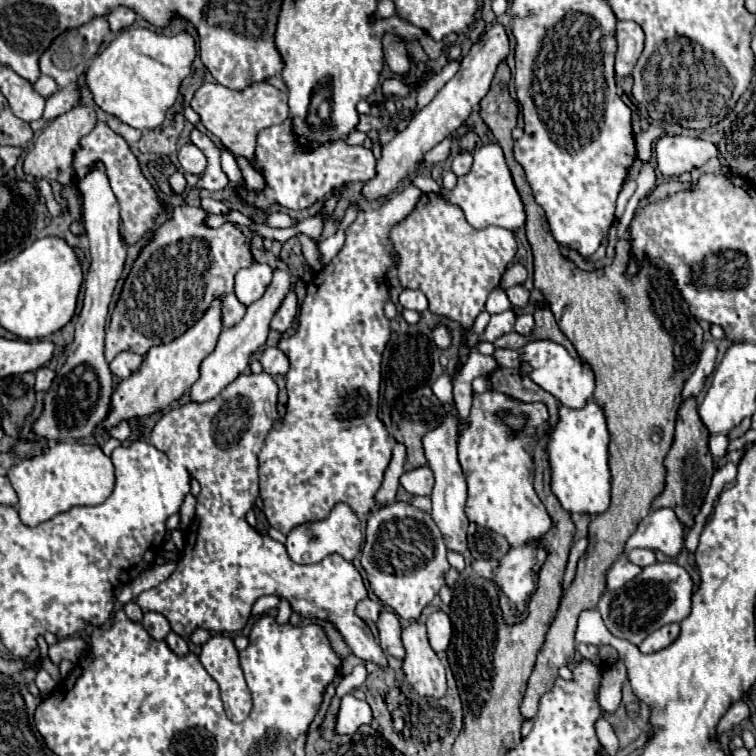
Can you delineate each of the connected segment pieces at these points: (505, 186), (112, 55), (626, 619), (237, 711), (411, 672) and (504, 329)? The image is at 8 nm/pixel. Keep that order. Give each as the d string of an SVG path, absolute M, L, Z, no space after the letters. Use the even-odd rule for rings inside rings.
M482 145L474 153L474 163L470 167L470 173L458 177L458 185L450 191L450 197L446 197L446 199L450 203L462 207L466 221L474 229L500 225L504 229L516 231L516 229L524 227L524 205L522 205L522 199L514 187L512 175L490 175L490 179L492 179L492 187L490 187L490 179L476 177L476 163L478 163L478 175L480 175L480 169L482 169L482 175L490 175L490 145Z
M132 25L120 31L120 35L94 57L86 79L94 91L96 105L106 113L122 119L130 127L154 129L174 105L180 93L180 83L192 73L194 59L196 41L188 31L168 35Z
M654 563L644 567L642 573L624 587L606 591L598 603L598 611L612 635L640 645L652 631L670 623L680 623L688 617L688 611L692 607L692 587L694 583L688 571L678 563Z
M212 635L202 645L200 661L220 685L226 715L232 721L244 721L252 709L252 699L238 665L238 651L232 639L224 635Z
M410 621L410 625L402 629L402 643L406 649L404 673L410 685L422 697L442 697L446 693L444 665L428 643L426 627L418 621Z
M504 311L504 313L492 315L490 321L488 321L488 327L484 329L484 335L480 335L478 341L482 343L482 341L488 341L488 339L498 339L498 337L502 337L504 333L510 333L514 321L516 321L514 311Z

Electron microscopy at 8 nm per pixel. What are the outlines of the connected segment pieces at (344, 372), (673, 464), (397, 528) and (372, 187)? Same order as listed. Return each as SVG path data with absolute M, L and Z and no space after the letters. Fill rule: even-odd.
M408 185L382 207L358 211L356 221L346 229L344 247L320 273L314 275L312 281L308 281L308 293L300 307L296 333L278 343L278 347L290 359L290 371L285 375L288 403L280 429L272 429L266 435L266 443L258 455L258 479L260 497L264 501L264 515L270 527L282 531L284 535L288 535L294 527L302 523L326 519L336 503L348 503L358 517L364 517L376 505L374 495L382 485L382 475L392 457L390 435L376 414L381 384L382 351L390 335L390 321L384 315L384 303L388 299L384 273L390 267L386 245L392 245L388 239L390 227L408 217L412 207L416 207L420 195L420 189ZM358 387L362 387L370 395L367 413L356 419L340 419L340 403L344 403L344 397Z
M696 397L684 399L682 407L678 409L676 435L674 435L672 449L668 451L668 455L664 459L664 467L666 467L666 487L654 499L652 509L660 509L660 507L674 509L676 515L678 515L678 519L686 527L692 527L694 525L694 515L700 511L700 505L704 503L706 491L710 487L710 479L714 475L714 459L710 455L710 449L708 449L708 439L710 439L710 431L700 421Z
M394 503L370 513L366 543L362 547L362 567L368 573L374 595L396 611L402 619L416 619L422 609L438 595L450 565L440 529L430 513L408 503Z
M494 23L478 43L474 43L470 47L470 51L462 57L460 61L460 69L458 73L436 93L436 97L422 109L416 113L416 117L408 123L406 129L402 129L390 143L386 143L382 147L382 159L378 161L376 167L376 177L370 179L364 187L362 187L362 197L364 199L380 199L386 197L388 193L392 193L398 183L410 173L416 171L424 153L430 151L432 147L436 147L442 139L446 139L448 135L452 135L458 127L464 125L464 121L470 117L470 113L474 111L474 107L480 105L480 101L484 99L484 95L490 89L490 81L496 73L496 67L500 61L504 61L504 57L510 53L510 41L508 41L508 31L500 25Z

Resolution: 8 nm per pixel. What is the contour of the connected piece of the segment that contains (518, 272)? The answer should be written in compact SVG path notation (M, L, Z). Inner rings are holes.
M516 263L516 265L510 265L508 267L508 271L504 273L504 277L502 277L502 287L512 287L512 285L516 285L516 283L522 283L526 279L526 269L520 265L520 263Z

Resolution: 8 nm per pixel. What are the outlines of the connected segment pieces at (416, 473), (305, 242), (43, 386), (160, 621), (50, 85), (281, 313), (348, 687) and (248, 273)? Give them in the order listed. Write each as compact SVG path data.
M418 467L402 475L402 487L412 495L430 495L434 487L434 475L428 467Z
M298 233L296 237L298 237L300 245L302 245L302 253L304 253L304 259L306 259L306 267L312 267L314 271L320 271L322 267L320 267L320 263L318 263L320 257L318 257L316 243L314 243L310 237L306 237L304 233Z
M40 367L40 369L36 371L36 385L34 385L34 391L46 391L46 389L50 387L54 375L56 375L56 373L54 373L52 369Z
M144 613L144 619L142 619L142 625L144 629L158 641L162 641L168 633L170 633L170 623L164 615L160 613Z
M40 75L40 77L36 79L36 83L34 83L34 89L36 89L44 99L48 99L48 97L58 89L58 85L56 85L56 81L54 81L52 77Z
M290 289L290 291L288 291L288 295L284 297L282 305L280 305L280 307L278 307L278 311L274 313L274 317L272 317L272 321L270 321L270 327L272 327L274 331L278 331L278 333L286 331L286 329L292 325L294 317L296 317L296 309L298 309L296 293Z
M364 664L355 666L352 672L342 679L342 683L340 683L340 687L338 687L336 695L338 695L338 697L344 697L346 693L350 693L350 691L358 689L365 682L367 675L368 672Z
M252 263L236 273L236 297L244 305L252 305L258 301L272 281L272 267L268 263Z

